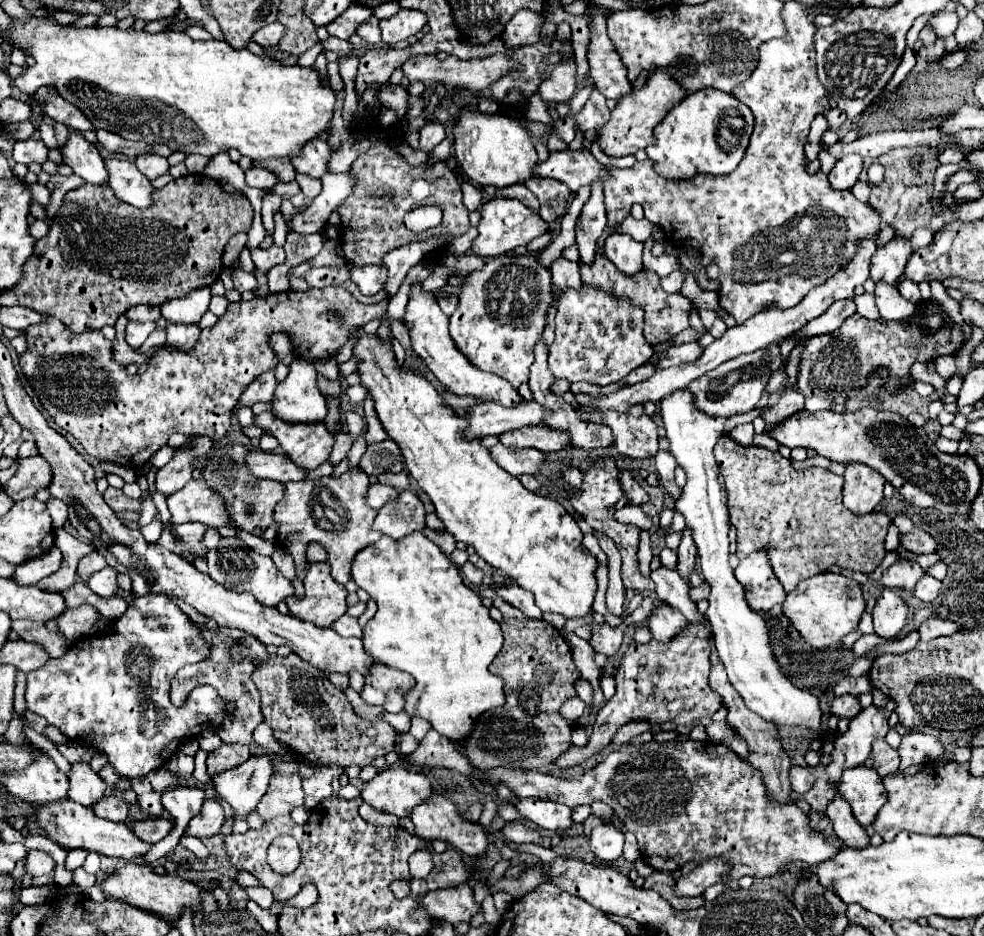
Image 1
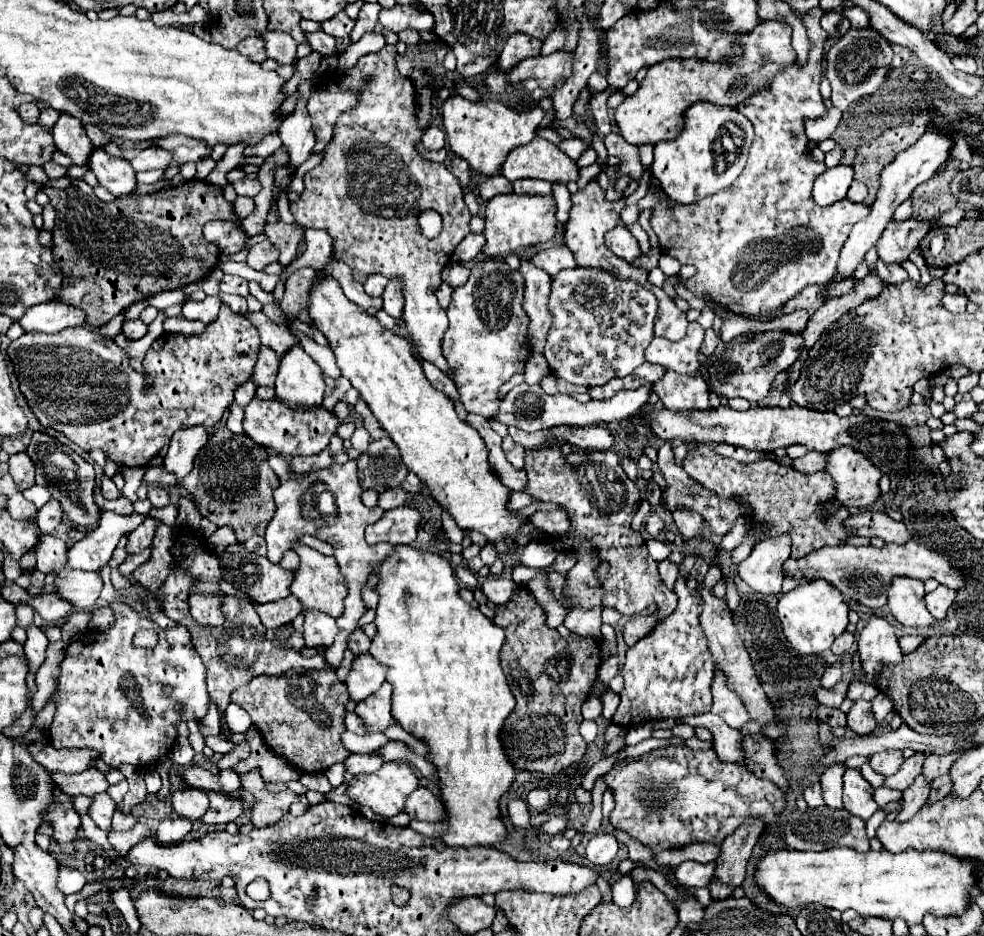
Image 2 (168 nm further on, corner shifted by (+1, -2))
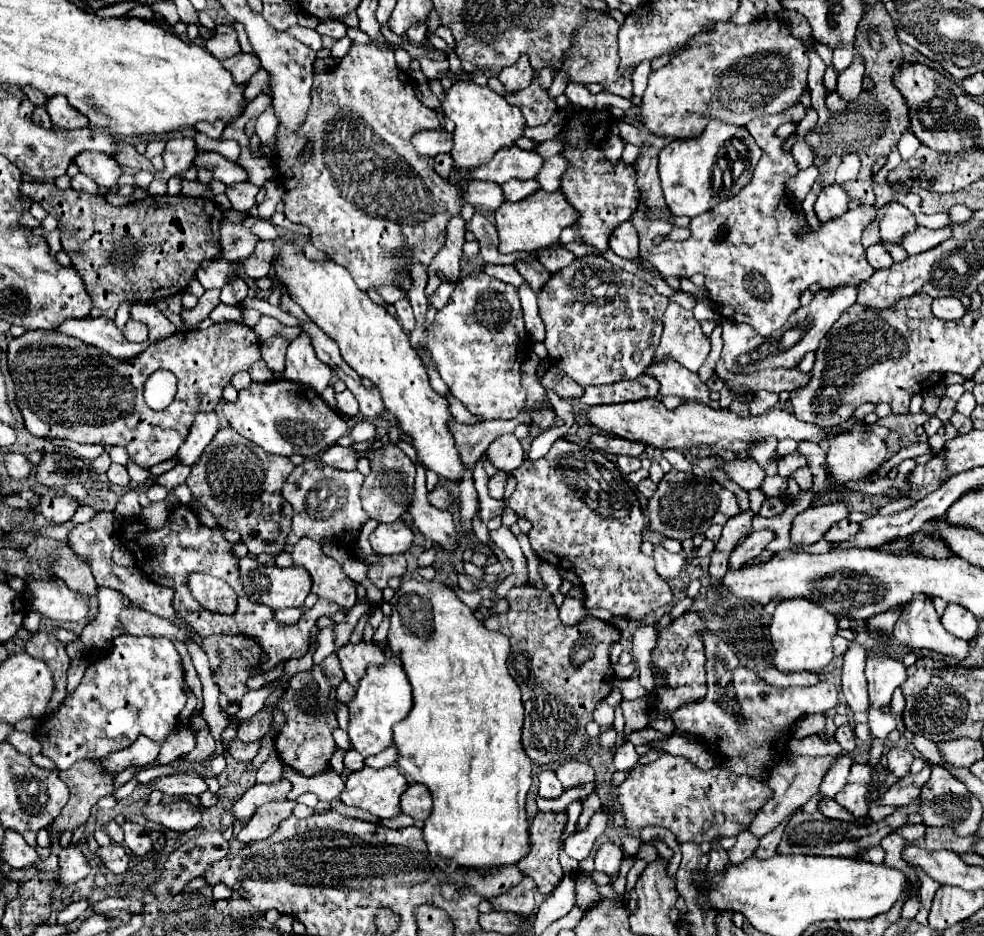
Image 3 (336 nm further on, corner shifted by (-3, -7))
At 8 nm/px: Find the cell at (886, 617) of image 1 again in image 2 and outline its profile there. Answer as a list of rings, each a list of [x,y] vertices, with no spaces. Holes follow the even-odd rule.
[[[872,614],[858,636],[858,654],[866,672],[866,682],[876,680],[880,664],[898,664],[902,660],[902,650],[894,626],[886,618]]]

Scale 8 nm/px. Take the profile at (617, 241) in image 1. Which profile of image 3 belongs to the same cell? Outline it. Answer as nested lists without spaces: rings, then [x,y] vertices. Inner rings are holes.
[[[626,221],[622,225],[618,225],[612,235],[610,235],[610,249],[624,259],[636,259],[640,249],[638,249],[638,231],[636,227]]]

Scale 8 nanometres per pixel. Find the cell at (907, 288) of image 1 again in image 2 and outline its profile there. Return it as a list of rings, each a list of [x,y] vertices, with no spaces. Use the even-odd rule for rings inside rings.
[[[876,262],[876,270],[878,270],[878,276],[884,284],[902,284],[908,280],[908,272],[902,268],[902,266],[892,266],[892,264],[880,264]]]

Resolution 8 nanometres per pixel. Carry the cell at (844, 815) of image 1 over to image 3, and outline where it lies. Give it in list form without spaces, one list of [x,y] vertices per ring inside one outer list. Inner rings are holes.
[[[840,753],[836,757],[836,761],[828,767],[828,771],[820,783],[820,793],[826,797],[834,797],[842,789],[842,785],[848,781],[848,769],[852,763],[854,761],[848,753]]]

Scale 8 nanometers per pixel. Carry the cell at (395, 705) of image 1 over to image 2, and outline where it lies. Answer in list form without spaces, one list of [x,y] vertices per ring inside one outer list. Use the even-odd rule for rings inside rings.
[[[384,682],[378,692],[356,704],[356,714],[366,722],[368,732],[384,732],[394,722],[390,712],[390,690],[390,684]]]

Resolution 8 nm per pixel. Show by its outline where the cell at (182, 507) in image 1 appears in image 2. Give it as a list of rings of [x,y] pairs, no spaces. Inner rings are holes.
[[[150,488],[148,490],[148,498],[150,498],[150,502],[156,506],[156,508],[164,508],[164,506],[168,506],[168,504],[172,504],[172,500],[170,500],[170,496],[164,492],[164,490],[160,490],[160,488]]]

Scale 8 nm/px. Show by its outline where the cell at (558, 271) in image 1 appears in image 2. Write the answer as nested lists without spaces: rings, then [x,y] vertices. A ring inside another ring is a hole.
[[[566,246],[540,250],[530,260],[532,260],[534,266],[546,270],[550,276],[556,276],[560,270],[566,270],[566,268],[576,268],[574,256],[572,256],[572,252]]]

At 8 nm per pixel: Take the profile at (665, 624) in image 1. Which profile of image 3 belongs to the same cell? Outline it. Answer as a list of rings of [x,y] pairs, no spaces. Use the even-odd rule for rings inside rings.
[[[556,439],[550,451],[536,461],[524,461],[514,473],[516,489],[508,499],[508,505],[516,511],[518,517],[524,517],[532,523],[528,533],[530,545],[536,555],[564,571],[576,573],[586,587],[586,607],[608,609],[618,617],[630,621],[640,621],[648,613],[672,603],[672,589],[656,573],[654,559],[640,551],[644,515],[626,475],[608,461],[602,453],[592,451],[590,447],[576,445],[568,439]]]

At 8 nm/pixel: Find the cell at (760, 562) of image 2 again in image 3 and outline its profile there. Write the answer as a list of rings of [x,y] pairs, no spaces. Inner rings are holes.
[[[828,503],[828,505],[816,505],[808,507],[804,513],[794,517],[790,537],[794,545],[810,545],[822,539],[822,535],[838,521],[848,517],[846,503]]]

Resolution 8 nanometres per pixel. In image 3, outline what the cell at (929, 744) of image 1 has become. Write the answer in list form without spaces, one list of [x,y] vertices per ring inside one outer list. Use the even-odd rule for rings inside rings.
[[[926,765],[918,775],[906,775],[902,777],[896,785],[892,785],[880,799],[876,799],[878,805],[894,805],[894,807],[902,807],[902,805],[910,805],[918,795],[922,785],[930,779],[930,771],[932,767]]]

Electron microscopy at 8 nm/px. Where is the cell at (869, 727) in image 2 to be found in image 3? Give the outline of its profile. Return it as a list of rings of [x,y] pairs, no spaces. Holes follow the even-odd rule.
[[[850,641],[848,649],[844,653],[844,665],[842,665],[842,693],[846,697],[846,703],[850,711],[868,711],[868,691],[866,691],[866,649]]]

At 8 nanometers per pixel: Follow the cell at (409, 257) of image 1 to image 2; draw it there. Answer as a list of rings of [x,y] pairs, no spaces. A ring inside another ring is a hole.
[[[390,278],[384,294],[384,310],[392,316],[392,318],[400,318],[402,316],[402,306],[404,306],[404,292],[402,292],[402,280],[400,278]]]

